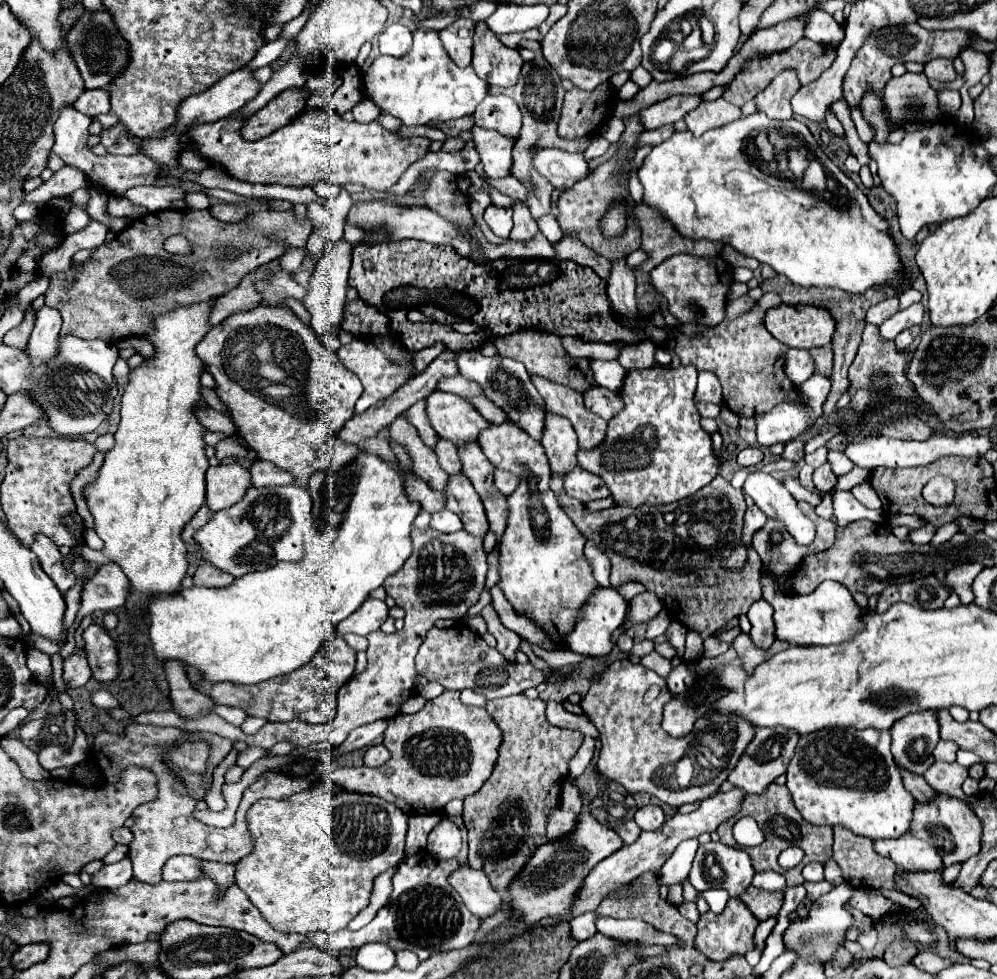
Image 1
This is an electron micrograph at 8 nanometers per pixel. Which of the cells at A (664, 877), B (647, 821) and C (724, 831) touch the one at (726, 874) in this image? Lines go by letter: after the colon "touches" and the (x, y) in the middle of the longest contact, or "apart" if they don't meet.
A: touches (692, 862)
B: apart
C: touches (726, 844)

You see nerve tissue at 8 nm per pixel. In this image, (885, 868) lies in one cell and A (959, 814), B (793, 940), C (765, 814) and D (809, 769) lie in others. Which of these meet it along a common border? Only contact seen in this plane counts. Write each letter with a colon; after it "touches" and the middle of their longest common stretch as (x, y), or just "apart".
A: apart
B: touches (848, 884)
C: touches (832, 842)
D: touches (852, 832)

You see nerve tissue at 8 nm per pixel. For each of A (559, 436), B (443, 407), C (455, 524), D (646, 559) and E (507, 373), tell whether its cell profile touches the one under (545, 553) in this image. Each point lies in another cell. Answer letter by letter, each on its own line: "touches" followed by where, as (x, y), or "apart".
A: touches (546, 456)
B: touches (482, 430)
C: apart
D: touches (564, 510)
E: touches (525, 431)

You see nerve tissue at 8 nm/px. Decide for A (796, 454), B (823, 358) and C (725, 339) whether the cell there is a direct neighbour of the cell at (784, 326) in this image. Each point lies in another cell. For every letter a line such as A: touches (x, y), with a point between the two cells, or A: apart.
A: apart
B: touches (820, 346)
C: touches (768, 330)

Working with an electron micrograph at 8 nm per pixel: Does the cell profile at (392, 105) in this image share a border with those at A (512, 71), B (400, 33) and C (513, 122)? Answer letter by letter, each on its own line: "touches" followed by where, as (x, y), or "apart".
A: touches (478, 75)
B: touches (407, 51)
C: touches (478, 104)

